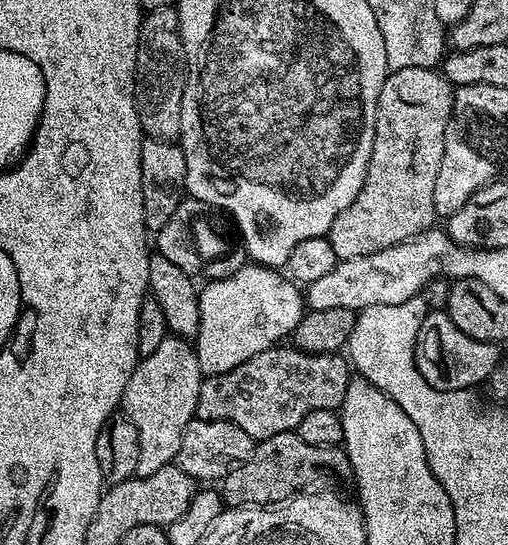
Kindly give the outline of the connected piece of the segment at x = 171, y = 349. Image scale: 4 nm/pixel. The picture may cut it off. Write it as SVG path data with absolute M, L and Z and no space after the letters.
M168 336L161 340L157 352L140 357L133 376L129 376L121 410L131 421L133 428L137 428L137 478L153 476L157 468L165 468L174 463L177 448L181 448L181 436L185 436L185 428L191 423L191 419L196 417L195 409L204 374L198 366L195 349L188 339Z

